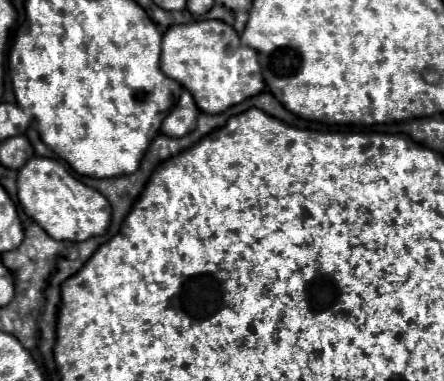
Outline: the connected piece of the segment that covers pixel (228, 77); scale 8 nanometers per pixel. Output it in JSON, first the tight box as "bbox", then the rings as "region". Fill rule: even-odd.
{"bbox":[162,21,264,113],"region":[[[194,21],[172,25],[162,39],[162,71],[186,87],[198,109],[204,113],[224,113],[228,107],[242,103],[264,91],[258,55],[250,47],[240,47],[238,33],[224,21]]]}

